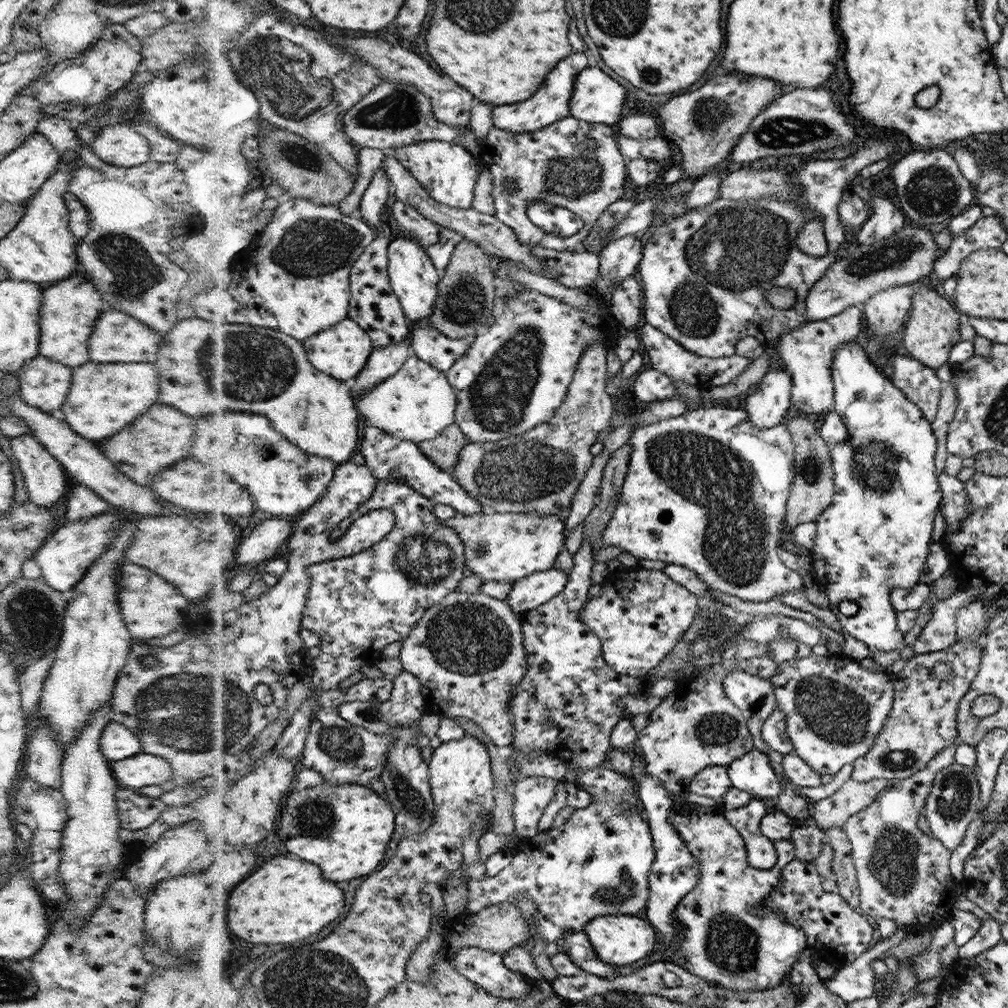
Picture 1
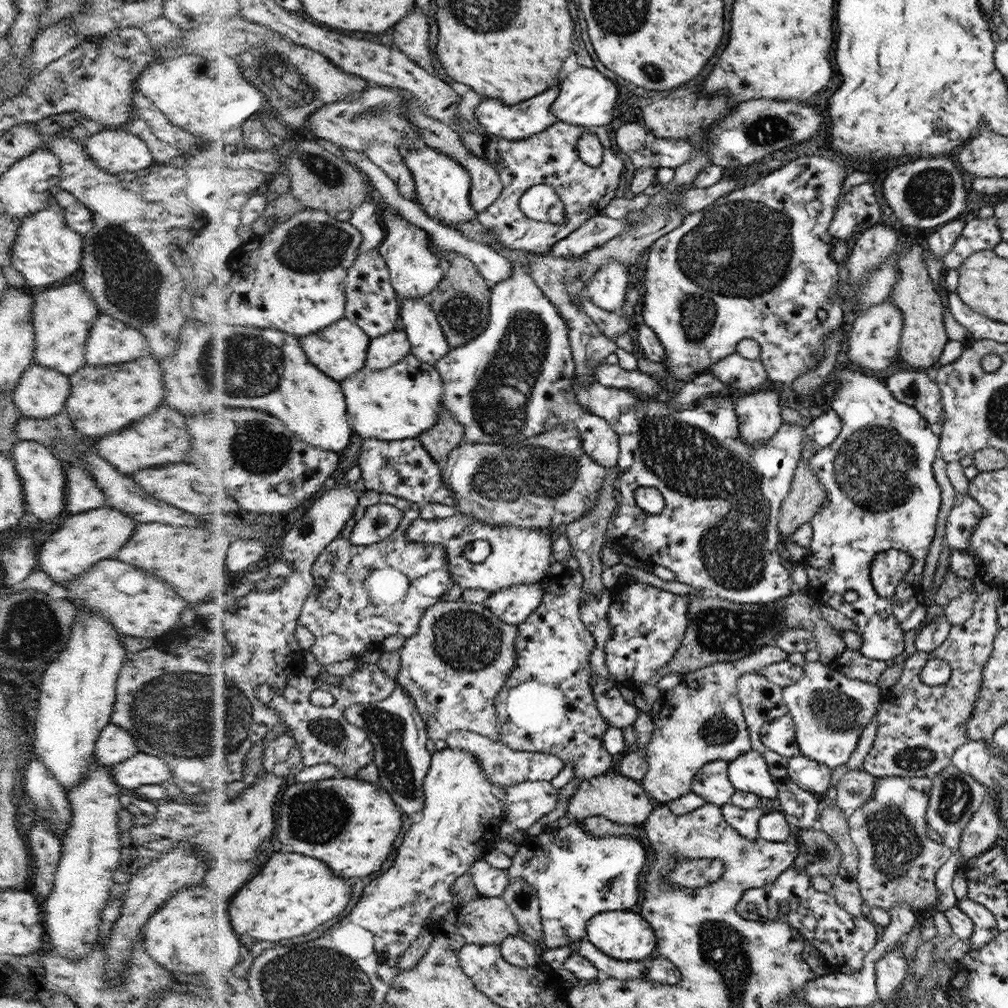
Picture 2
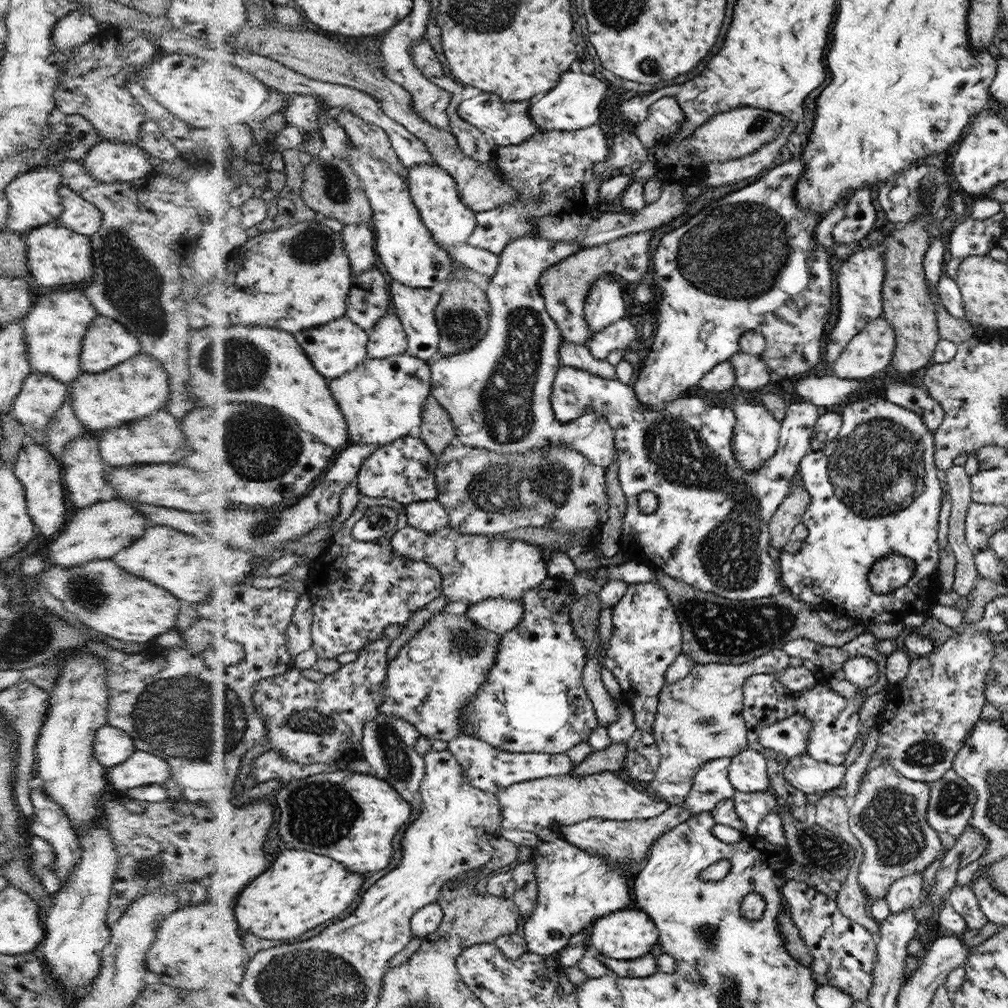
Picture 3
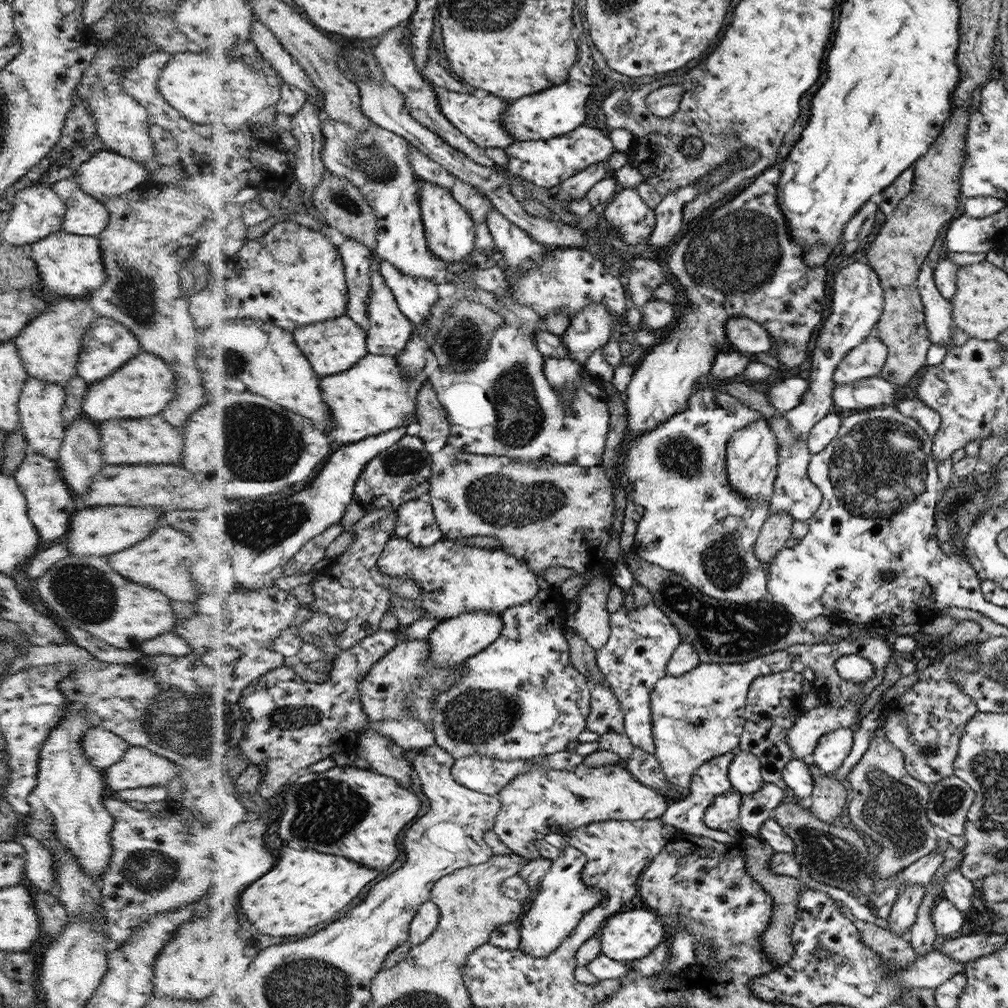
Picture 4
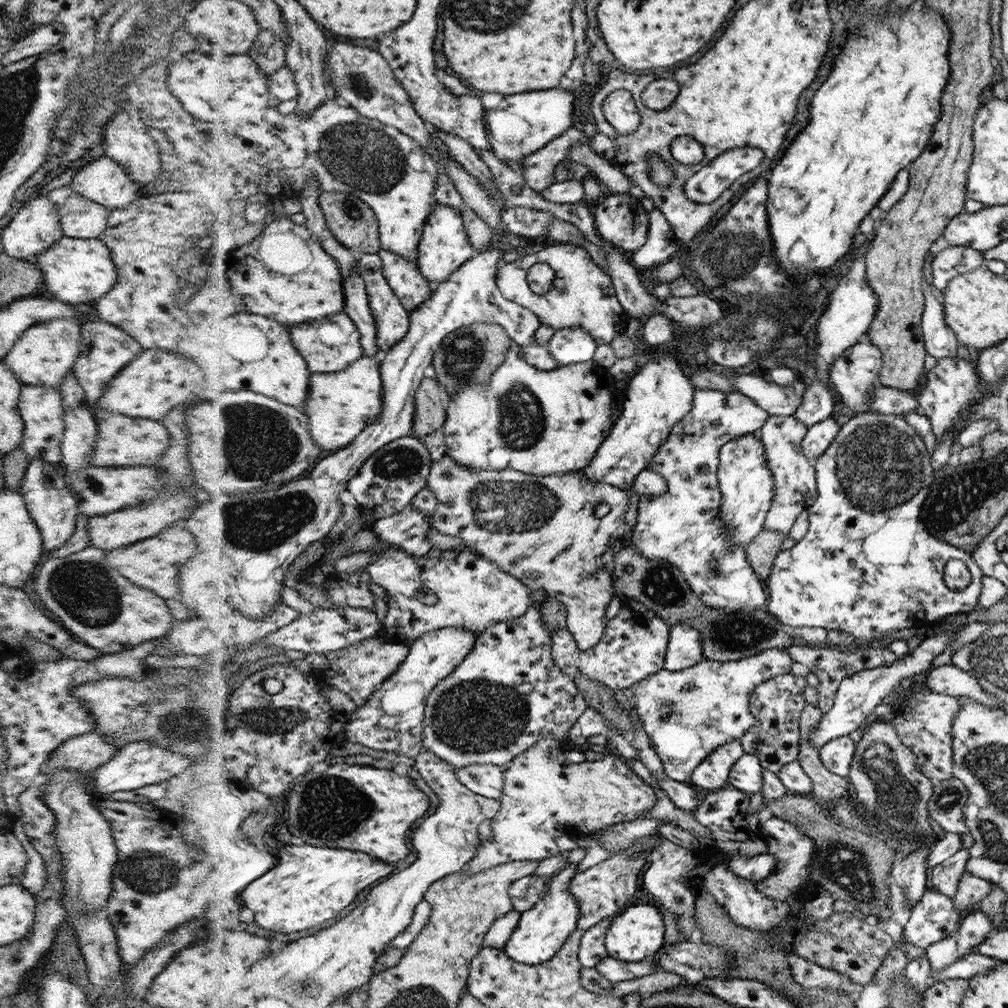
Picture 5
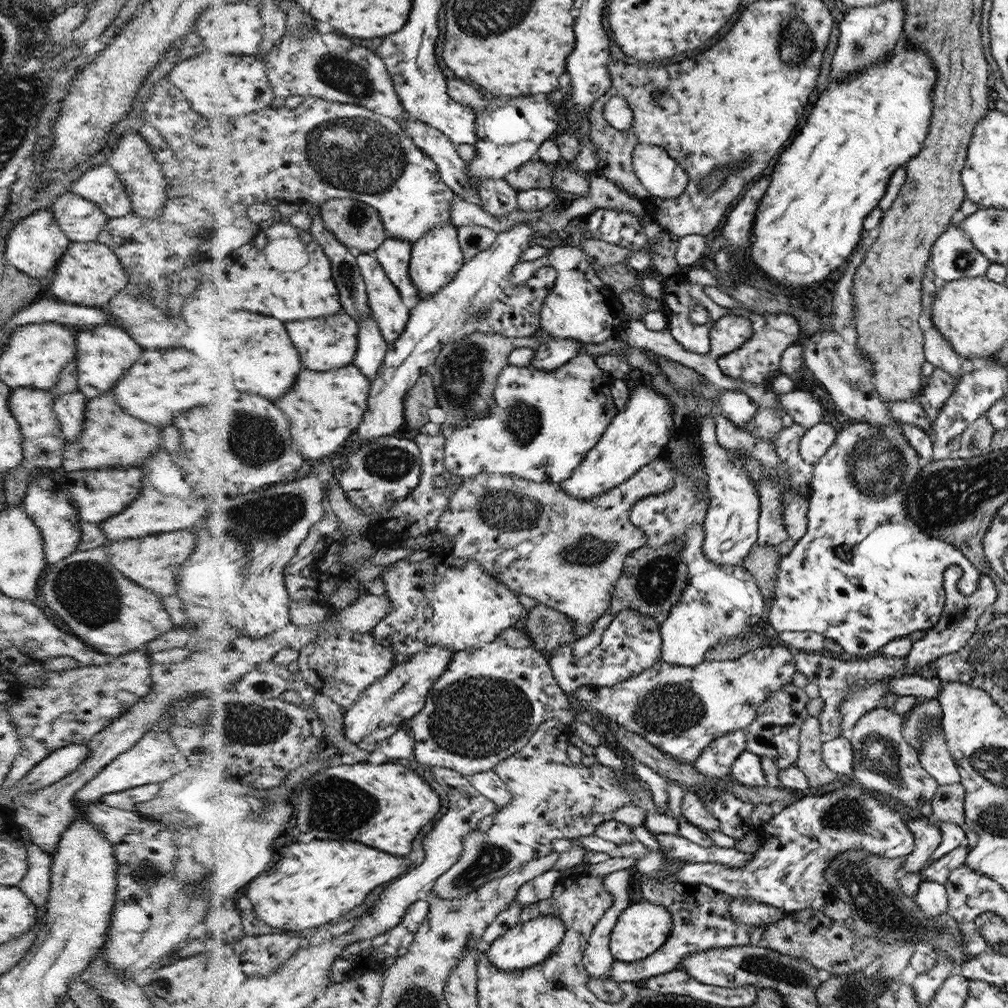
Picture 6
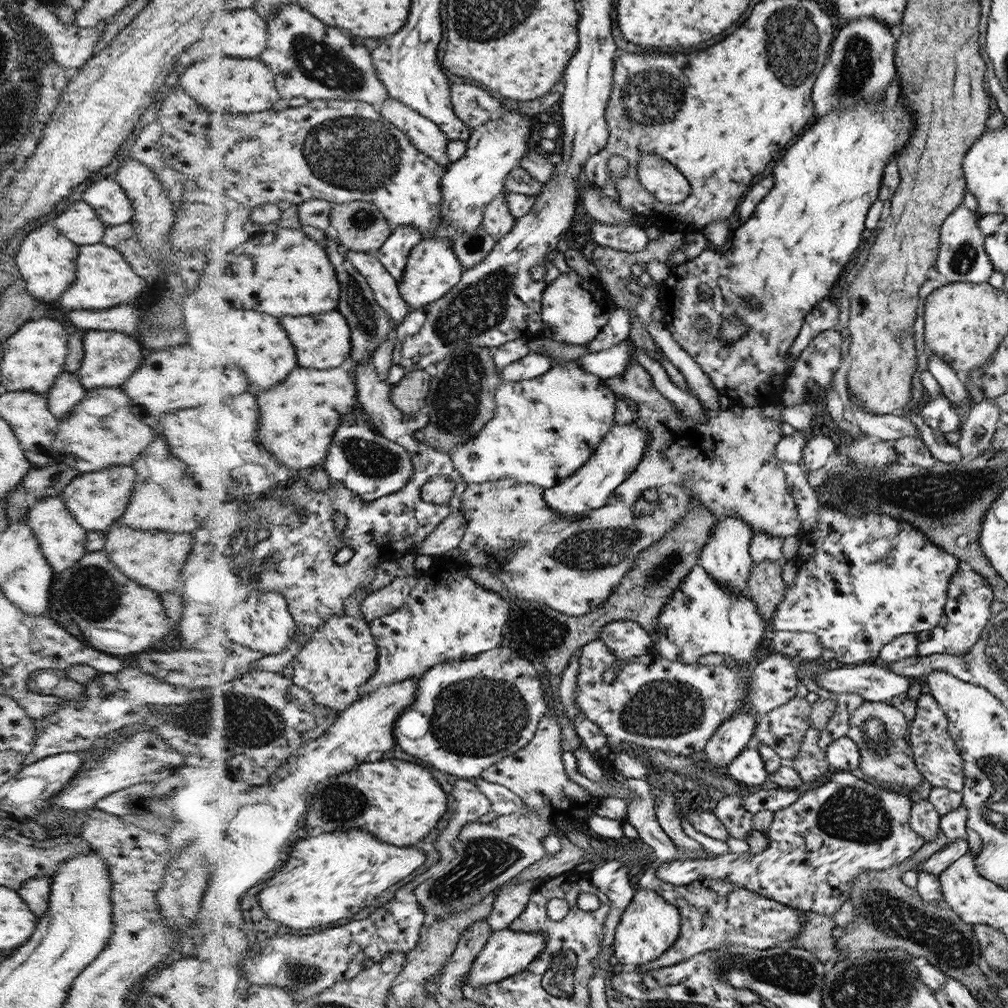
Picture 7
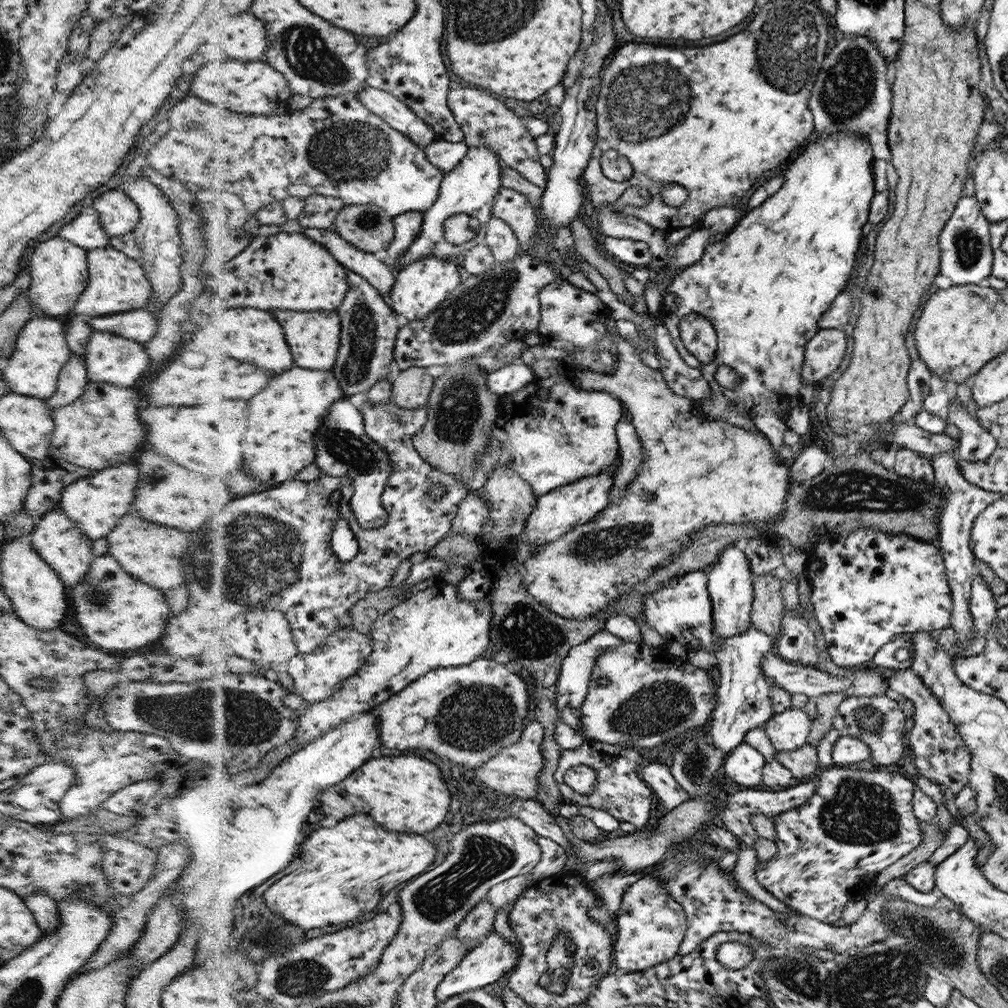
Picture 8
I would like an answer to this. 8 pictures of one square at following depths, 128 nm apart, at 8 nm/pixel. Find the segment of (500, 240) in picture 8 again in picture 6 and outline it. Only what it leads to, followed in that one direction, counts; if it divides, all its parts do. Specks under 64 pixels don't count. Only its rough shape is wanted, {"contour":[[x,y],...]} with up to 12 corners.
{"contour":[[504,179],[479,181],[481,207],[490,216],[517,208],[517,192]]}

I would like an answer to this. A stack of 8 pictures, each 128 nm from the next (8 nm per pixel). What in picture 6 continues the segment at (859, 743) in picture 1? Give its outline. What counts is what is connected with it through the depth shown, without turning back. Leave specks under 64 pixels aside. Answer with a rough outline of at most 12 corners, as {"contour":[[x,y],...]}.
{"contour":[[847,734],[823,743],[826,766],[850,776],[856,755]]}

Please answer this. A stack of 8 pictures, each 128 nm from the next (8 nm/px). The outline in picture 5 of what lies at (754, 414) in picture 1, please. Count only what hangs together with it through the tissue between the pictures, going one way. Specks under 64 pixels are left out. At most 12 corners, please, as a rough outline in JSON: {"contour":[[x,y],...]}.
{"contour":[[758,432],[720,448],[719,517],[729,540],[753,542],[774,493]]}

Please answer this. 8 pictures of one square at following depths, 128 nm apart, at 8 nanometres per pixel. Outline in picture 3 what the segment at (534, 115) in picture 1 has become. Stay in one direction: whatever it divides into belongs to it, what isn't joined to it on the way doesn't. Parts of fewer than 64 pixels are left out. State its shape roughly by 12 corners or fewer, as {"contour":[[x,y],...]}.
{"contour":[[494,93],[464,99],[463,122],[492,144],[524,143],[540,132],[533,99]]}

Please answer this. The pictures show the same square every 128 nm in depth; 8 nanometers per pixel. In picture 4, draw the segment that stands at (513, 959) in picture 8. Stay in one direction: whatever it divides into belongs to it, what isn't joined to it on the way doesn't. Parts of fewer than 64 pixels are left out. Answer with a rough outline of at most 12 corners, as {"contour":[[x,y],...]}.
{"contour":[[588,857],[552,860],[520,921],[519,949],[546,958],[605,898]]}

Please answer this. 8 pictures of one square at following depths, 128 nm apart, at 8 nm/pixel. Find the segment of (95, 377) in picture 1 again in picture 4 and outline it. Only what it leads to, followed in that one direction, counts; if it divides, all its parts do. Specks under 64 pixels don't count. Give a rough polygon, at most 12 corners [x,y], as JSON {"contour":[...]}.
{"contour":[[142,350],[92,384],[94,422],[154,416],[176,394],[172,368]]}

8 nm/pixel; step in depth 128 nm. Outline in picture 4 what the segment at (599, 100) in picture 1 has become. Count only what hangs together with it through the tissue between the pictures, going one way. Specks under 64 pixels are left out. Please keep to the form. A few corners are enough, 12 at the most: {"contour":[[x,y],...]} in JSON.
{"contour":[[573,78],[509,102],[517,142],[548,140],[586,120],[592,88]]}

